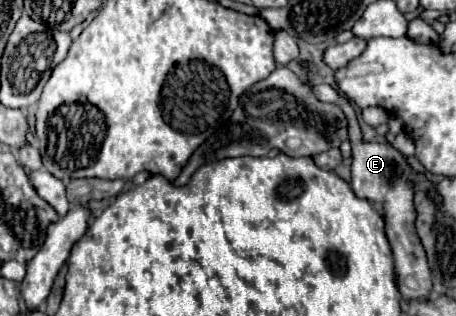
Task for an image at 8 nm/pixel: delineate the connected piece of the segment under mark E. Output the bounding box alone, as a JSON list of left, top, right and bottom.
[313,84,431,300]

